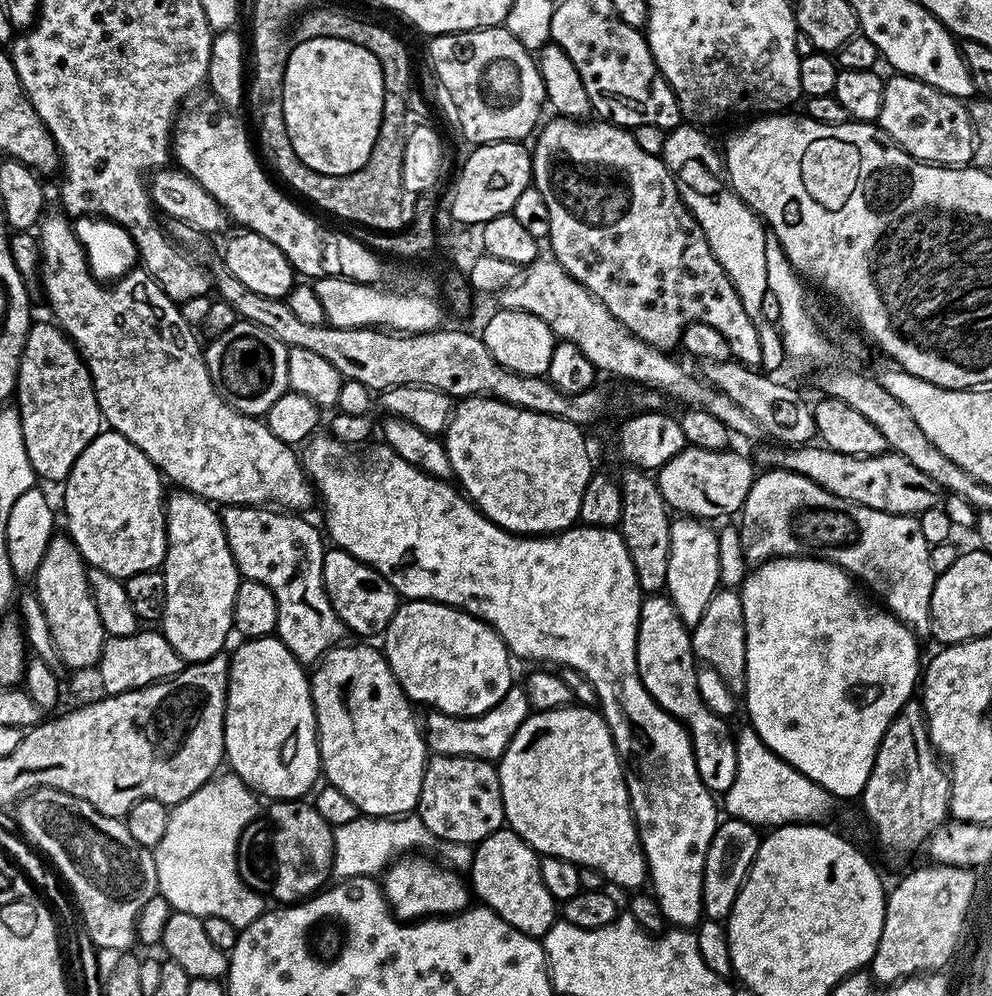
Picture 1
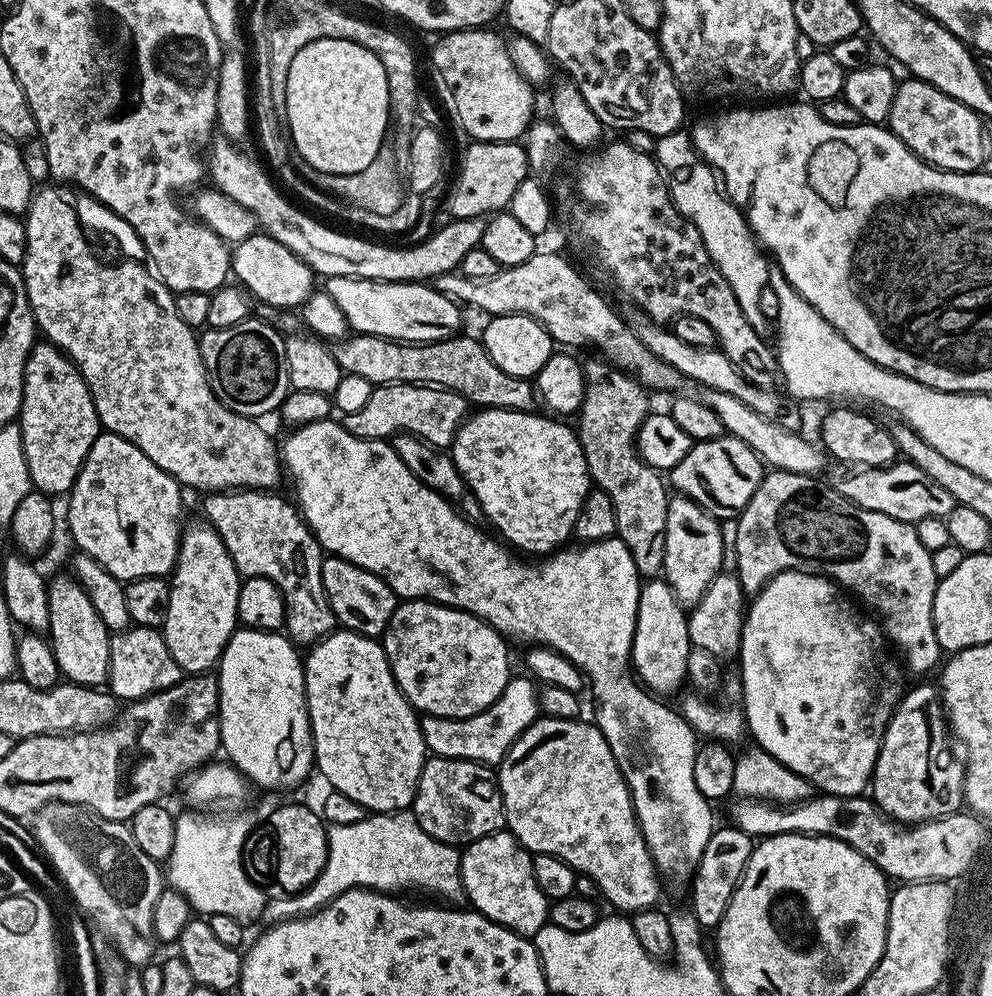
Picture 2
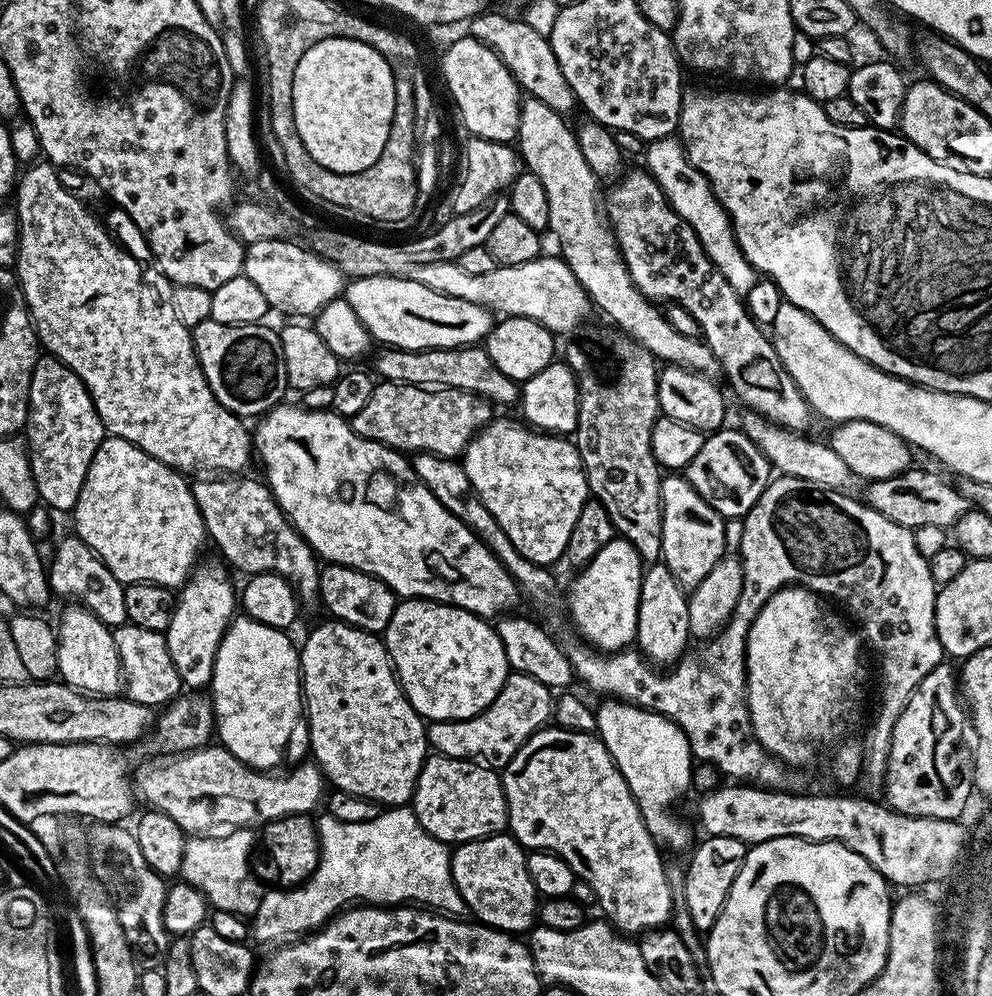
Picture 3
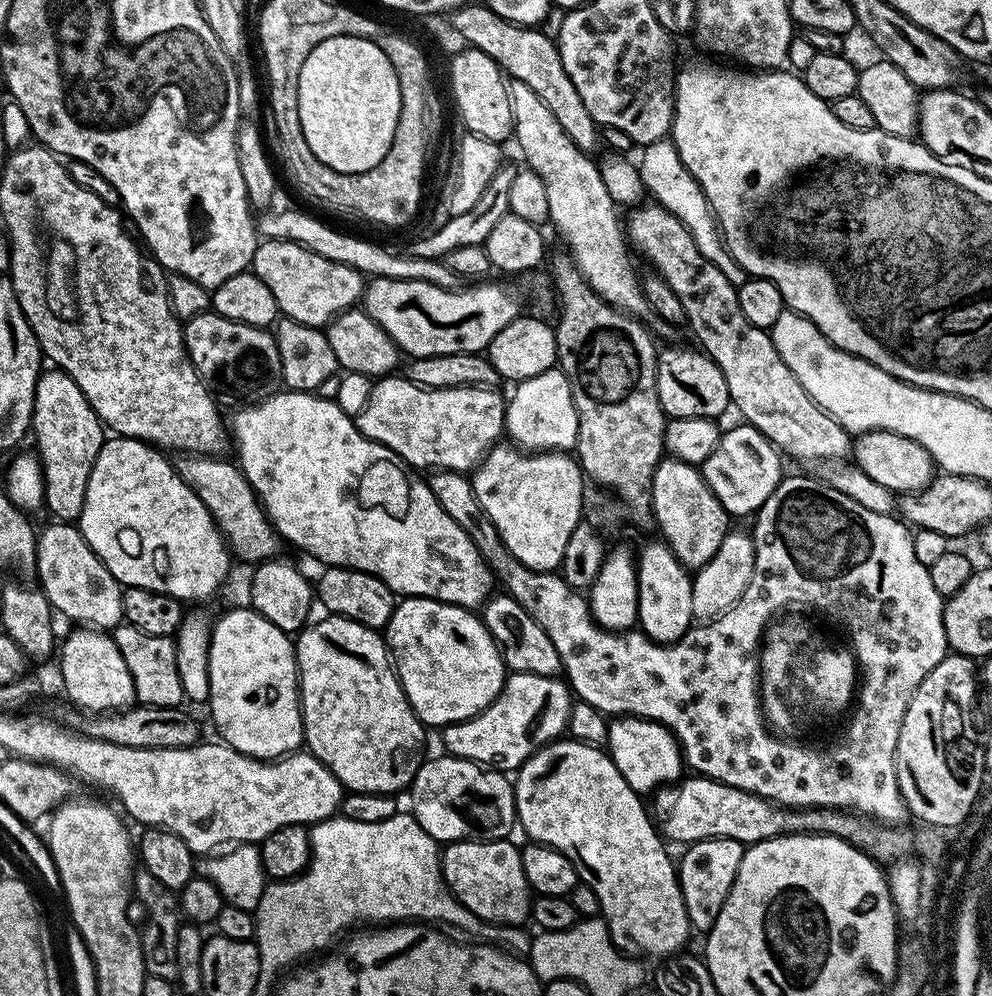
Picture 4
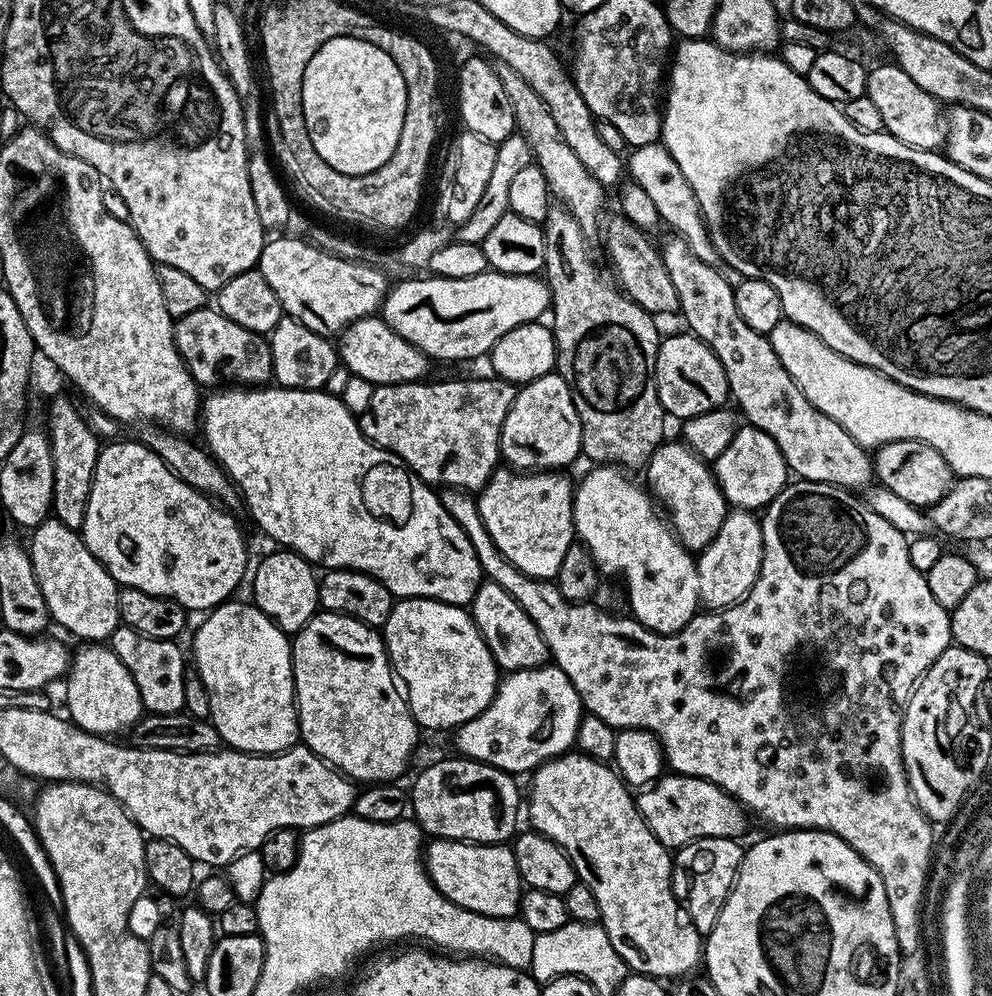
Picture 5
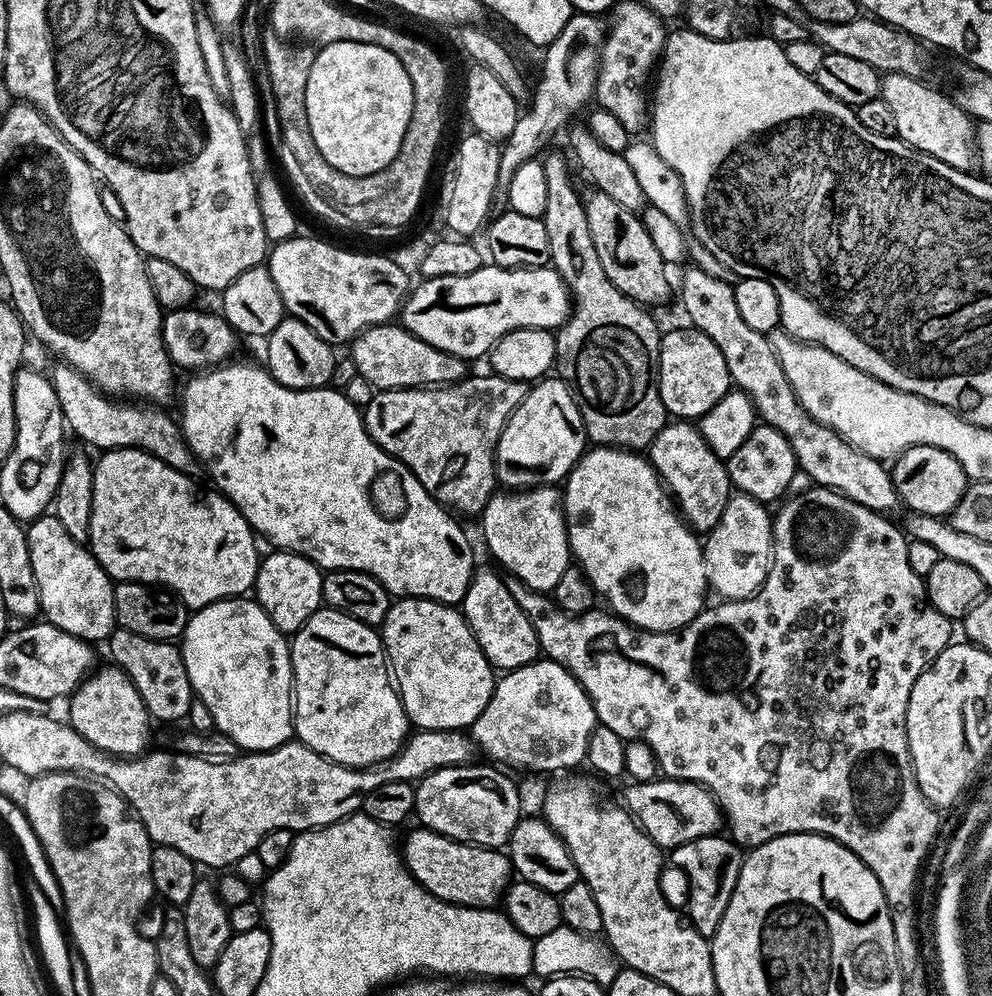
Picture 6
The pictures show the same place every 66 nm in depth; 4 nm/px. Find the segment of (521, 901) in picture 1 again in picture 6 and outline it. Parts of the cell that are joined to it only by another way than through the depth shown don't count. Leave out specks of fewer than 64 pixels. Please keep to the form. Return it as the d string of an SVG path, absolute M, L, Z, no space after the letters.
M429 828L416 829L402 840L402 859L408 873L430 894L451 904L467 908L490 908L501 903L505 890L514 876L512 861L501 849L480 848L476 844L461 844Z

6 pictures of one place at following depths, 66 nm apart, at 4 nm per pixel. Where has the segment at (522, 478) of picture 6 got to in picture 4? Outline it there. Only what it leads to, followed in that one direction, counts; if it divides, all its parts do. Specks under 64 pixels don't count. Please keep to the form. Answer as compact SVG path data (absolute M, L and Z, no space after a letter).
M559 367L548 368L534 378L526 378L506 400L504 431L515 447L525 452L559 452L575 449L578 438L578 414L574 406L572 384Z

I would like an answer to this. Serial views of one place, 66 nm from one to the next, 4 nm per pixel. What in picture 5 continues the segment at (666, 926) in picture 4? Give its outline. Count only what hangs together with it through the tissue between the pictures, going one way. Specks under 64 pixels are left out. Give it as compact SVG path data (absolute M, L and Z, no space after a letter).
M573 750L540 765L530 779L532 789L526 792L526 816L532 819L531 827L553 840L570 858L579 883L594 890L600 911L599 923L610 938L610 946L618 950L629 969L653 978L684 978L695 973L692 971L702 964L702 934L694 922L690 922L687 907L676 901L676 892L672 889L673 853L654 838L650 826L646 826L636 809L629 785L620 779L615 767Z

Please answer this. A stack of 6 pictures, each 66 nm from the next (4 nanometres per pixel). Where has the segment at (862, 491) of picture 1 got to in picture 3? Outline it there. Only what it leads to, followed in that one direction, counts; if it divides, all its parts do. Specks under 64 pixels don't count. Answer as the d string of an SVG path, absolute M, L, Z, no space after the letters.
M917 466L909 467L908 471L894 478L873 480L867 485L868 507L878 510L886 518L898 522L904 528L913 530L922 526L938 526L945 530L951 529L958 522L962 513L969 511L970 505L964 495L956 489L955 483L943 480L932 472L923 472Z

